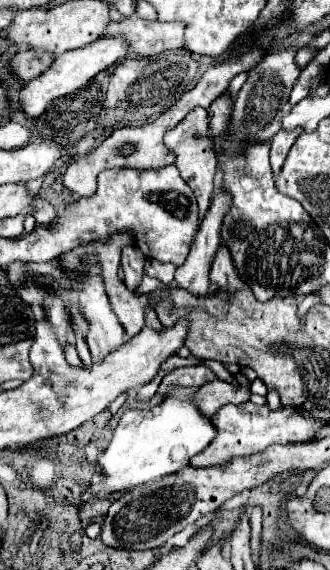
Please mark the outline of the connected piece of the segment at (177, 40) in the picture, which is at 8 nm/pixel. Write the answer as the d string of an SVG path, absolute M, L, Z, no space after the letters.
M129 16L129 18L123 18L119 22L107 24L101 38L105 38L105 36L125 36L125 40L129 40L129 50L135 56L151 58L151 56L157 56L157 54L167 52L167 50L183 48L185 46L183 32L185 32L185 24L181 24L181 22L157 22L157 20L151 22L151 20L143 20L143 18L137 18L137 16Z

